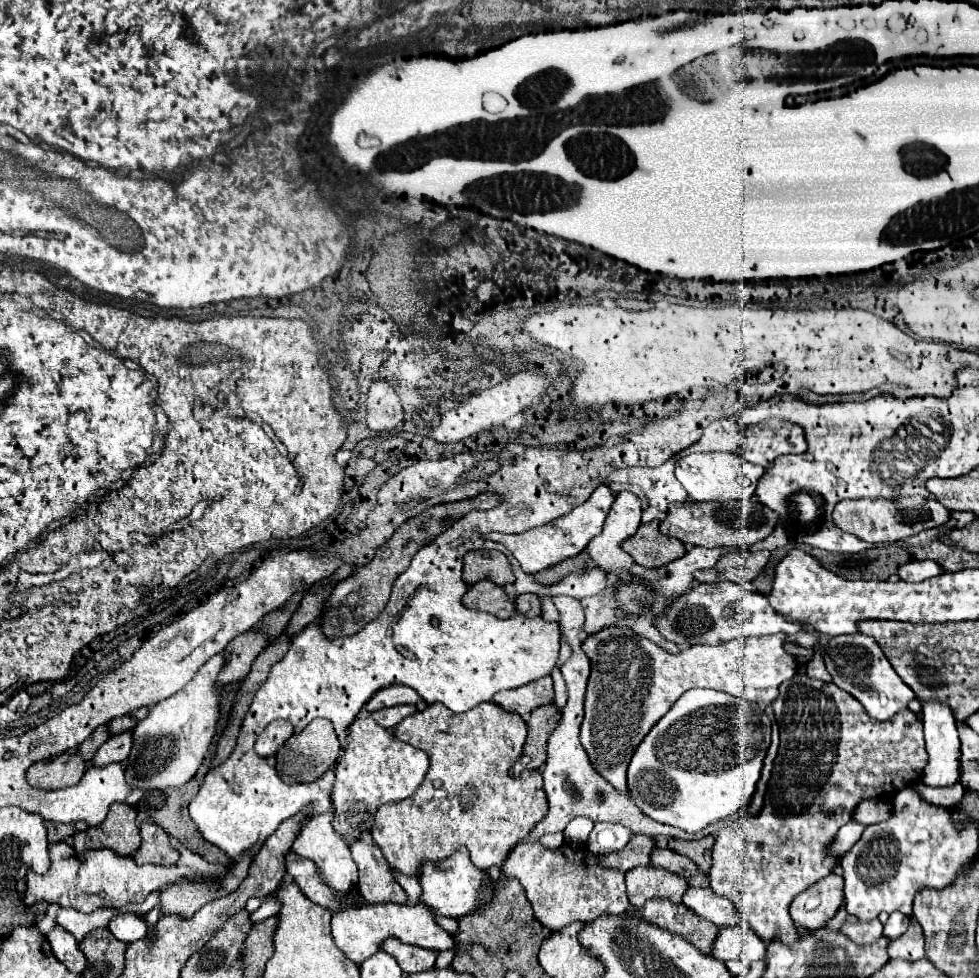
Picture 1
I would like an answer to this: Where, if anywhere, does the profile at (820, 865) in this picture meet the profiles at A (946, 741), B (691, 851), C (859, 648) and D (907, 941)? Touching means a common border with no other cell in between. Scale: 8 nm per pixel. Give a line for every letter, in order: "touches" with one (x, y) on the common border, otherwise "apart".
A: touches (923, 734)
B: touches (711, 856)
C: touches (863, 706)
D: apart

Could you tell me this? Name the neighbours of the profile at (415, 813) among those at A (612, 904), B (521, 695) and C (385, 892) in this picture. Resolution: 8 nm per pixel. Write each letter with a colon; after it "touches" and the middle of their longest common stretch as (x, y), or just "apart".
A: touches (512, 849)
B: touches (508, 710)
C: touches (383, 856)

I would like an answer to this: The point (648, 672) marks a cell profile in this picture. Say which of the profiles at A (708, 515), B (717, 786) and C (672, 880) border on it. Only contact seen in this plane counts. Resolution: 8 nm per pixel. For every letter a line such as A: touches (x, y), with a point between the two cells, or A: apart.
A: apart
B: touches (670, 708)
C: apart

